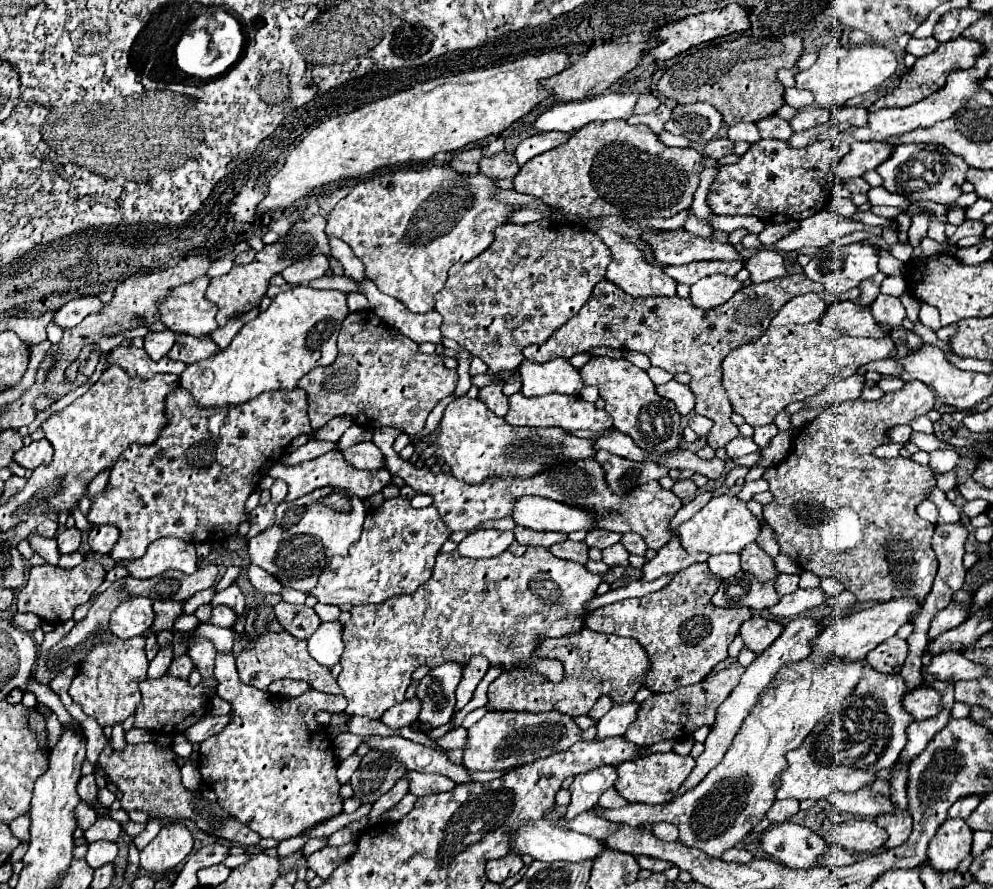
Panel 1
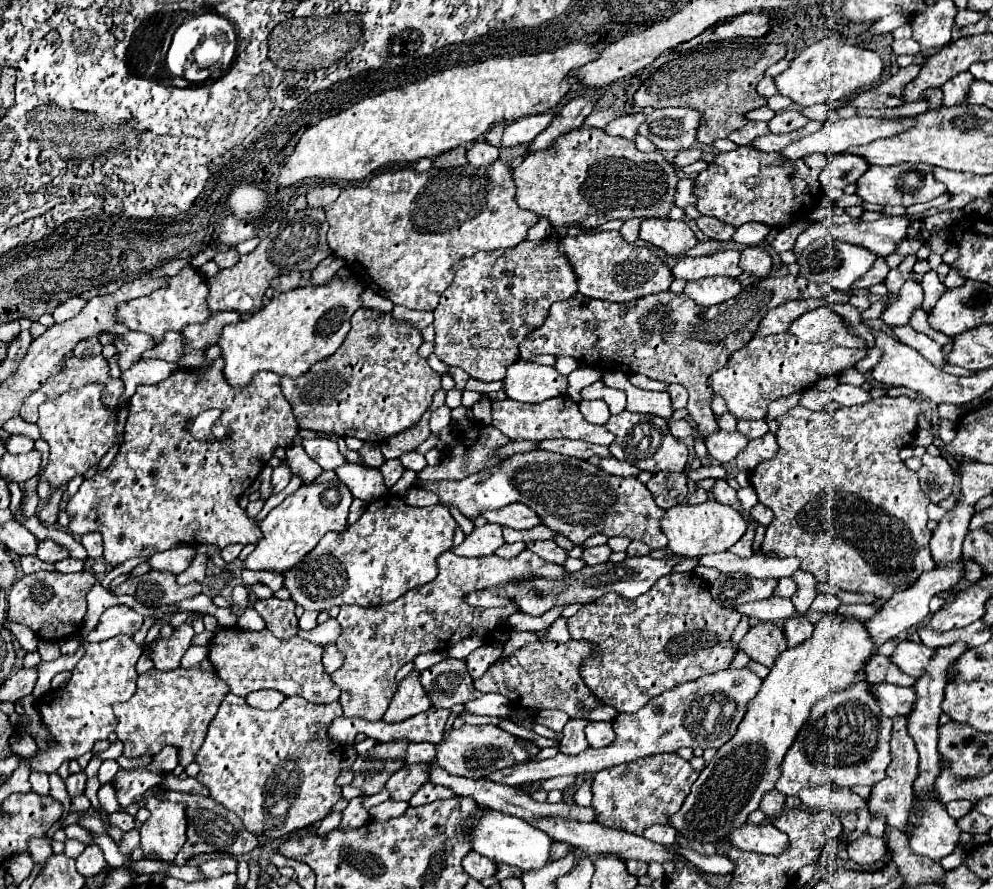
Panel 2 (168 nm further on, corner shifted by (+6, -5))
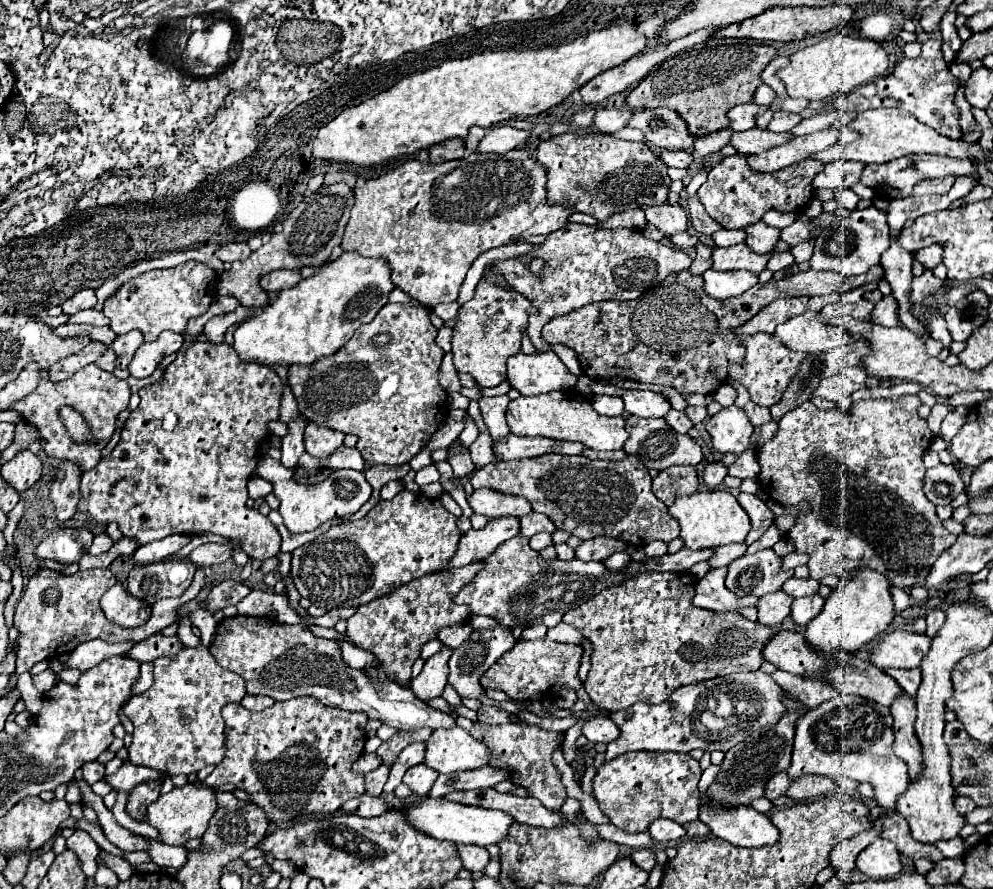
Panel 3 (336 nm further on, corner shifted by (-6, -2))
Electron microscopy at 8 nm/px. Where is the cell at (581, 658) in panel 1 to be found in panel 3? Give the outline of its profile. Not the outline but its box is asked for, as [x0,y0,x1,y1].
[481,638,583,702]

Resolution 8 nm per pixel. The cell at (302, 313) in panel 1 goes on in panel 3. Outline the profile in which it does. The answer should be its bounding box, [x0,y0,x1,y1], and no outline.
[235,252,395,366]

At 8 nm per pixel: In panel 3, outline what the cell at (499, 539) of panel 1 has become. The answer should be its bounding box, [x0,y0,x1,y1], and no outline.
[447,518,519,568]

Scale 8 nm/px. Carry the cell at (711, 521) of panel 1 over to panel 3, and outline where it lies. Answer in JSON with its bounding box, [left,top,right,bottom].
[669,490,751,550]

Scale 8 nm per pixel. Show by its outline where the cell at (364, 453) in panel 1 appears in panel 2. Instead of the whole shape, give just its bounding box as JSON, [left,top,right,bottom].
[303,437,345,469]

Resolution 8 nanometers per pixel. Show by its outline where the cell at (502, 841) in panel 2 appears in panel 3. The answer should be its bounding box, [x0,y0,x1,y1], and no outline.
[407,798,515,846]

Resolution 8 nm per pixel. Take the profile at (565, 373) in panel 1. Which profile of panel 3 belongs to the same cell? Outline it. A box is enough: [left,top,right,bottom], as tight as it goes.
[507,352,577,396]

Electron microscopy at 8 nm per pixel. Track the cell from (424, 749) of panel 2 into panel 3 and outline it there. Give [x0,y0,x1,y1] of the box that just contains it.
[383,742,425,796]

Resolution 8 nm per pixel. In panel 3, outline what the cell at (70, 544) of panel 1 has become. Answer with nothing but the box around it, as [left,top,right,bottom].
[35,528,93,562]

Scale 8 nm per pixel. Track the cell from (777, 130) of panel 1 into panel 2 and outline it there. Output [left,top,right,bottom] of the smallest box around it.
[727,121,769,145]

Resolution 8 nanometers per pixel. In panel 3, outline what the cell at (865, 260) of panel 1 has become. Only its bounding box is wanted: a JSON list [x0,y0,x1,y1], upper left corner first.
[809,206,889,276]

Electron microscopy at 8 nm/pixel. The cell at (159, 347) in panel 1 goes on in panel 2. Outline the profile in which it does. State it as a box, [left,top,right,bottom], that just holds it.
[111,331,155,371]

